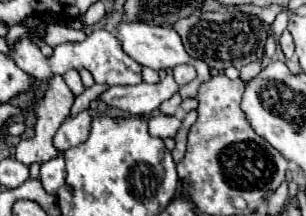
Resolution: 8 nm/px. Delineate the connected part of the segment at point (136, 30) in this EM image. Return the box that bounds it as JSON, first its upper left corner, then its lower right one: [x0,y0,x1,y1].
[116,20,188,70]

